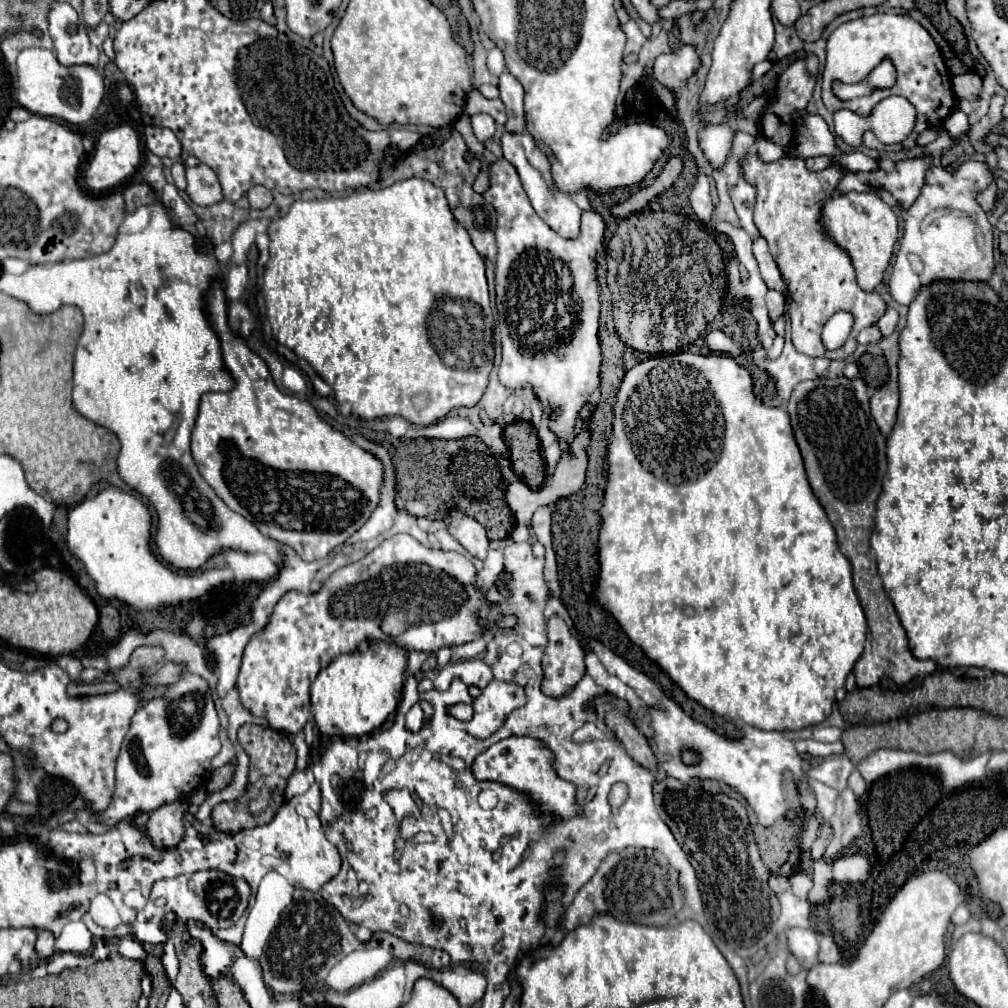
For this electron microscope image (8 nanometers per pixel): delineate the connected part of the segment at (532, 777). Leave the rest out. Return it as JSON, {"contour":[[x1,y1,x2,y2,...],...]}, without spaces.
{"contour":[[510,736,478,754,470,770,476,780,500,782,524,794,530,804,538,808,538,812,544,816,552,816,556,820,570,820,574,816,582,816,582,806,576,802,576,786,558,776,554,762,556,756,546,746,546,742,532,736]]}

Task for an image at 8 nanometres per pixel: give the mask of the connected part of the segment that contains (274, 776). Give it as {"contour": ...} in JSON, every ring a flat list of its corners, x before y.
{"contour":[[244,724,238,730,238,740,250,756,250,772,248,772,248,788,246,794,238,802,222,802,212,810,214,828,220,832,240,832,244,828,252,828,272,820,274,812,284,802,284,788,288,778,296,768,296,750,288,738,288,734,274,730,270,726,254,726]]}

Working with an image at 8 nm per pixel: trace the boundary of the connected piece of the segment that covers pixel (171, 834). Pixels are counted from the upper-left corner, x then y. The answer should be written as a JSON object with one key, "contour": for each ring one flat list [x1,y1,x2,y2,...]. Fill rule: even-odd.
{"contour":[[176,800,152,812,146,824,146,834,150,836,156,848,174,848,182,840,184,836,182,816,186,808,188,808,186,800]]}

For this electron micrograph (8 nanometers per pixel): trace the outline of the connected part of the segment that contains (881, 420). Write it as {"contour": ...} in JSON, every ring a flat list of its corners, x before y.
{"contour":[[880,386,874,390,870,398,872,406,872,418,876,420,878,428,884,434,890,434,894,422,896,422,896,410,898,410,898,394,892,392,888,386]]}

